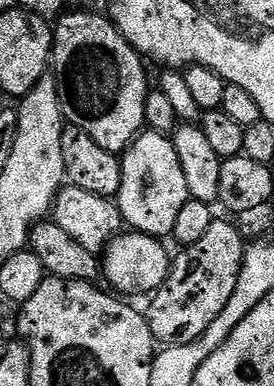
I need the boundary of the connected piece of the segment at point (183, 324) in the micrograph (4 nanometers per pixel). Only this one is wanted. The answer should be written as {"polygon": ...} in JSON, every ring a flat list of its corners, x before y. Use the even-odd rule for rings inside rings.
{"polygon":[[213,218,206,234,199,241,186,245,180,251,183,253,170,261,170,272,164,284,150,297,151,305,145,308,149,330,160,345,185,346,185,342,193,342,209,330,237,287,237,274,241,274,246,249,237,225]]}

